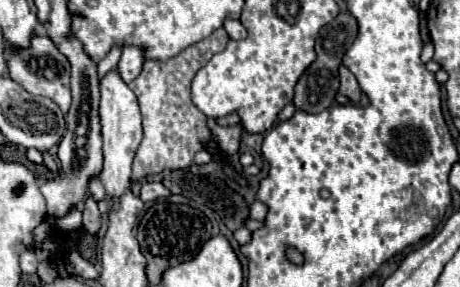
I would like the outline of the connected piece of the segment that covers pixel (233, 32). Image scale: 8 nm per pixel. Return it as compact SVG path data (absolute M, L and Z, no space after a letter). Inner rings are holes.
M227 19L227 21L223 23L223 27L225 27L229 39L245 39L245 37L247 37L245 27L243 27L241 21L237 21L237 19Z

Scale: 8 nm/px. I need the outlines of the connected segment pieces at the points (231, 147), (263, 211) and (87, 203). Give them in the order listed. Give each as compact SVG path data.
M209 117L209 119L207 119L207 127L211 129L213 137L217 139L219 147L221 147L225 153L237 153L237 149L239 149L239 139L241 139L241 125L221 127L221 125L217 125L217 123Z
M254 201L249 206L249 217L254 220L258 220L261 222L265 221L265 217L267 215L268 207L260 202L260 201Z
M91 194L84 200L84 209L82 211L83 228L91 235L97 235L102 224L102 215L97 203Z

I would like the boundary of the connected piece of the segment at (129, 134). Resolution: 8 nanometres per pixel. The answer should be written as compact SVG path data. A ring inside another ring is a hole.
M111 69L101 79L99 119L101 119L101 129L103 129L103 173L99 173L99 179L105 187L107 201L113 201L113 199L119 199L129 187L133 153L141 141L141 113L137 107L137 99L133 91L121 81L115 69Z

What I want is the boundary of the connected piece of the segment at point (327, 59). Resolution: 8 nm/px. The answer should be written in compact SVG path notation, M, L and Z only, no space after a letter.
M345 11L339 13L331 23L327 23L321 31L319 37L315 39L315 53L317 59L305 69L305 73L301 75L299 83L295 85L295 97L293 97L293 105L299 111L305 113L321 113L327 107L333 105L335 95L337 95L337 87L339 87L339 77L337 77L337 69L341 65L341 59L345 55L345 51L349 49L349 45L355 41L357 37L357 23L355 19Z

